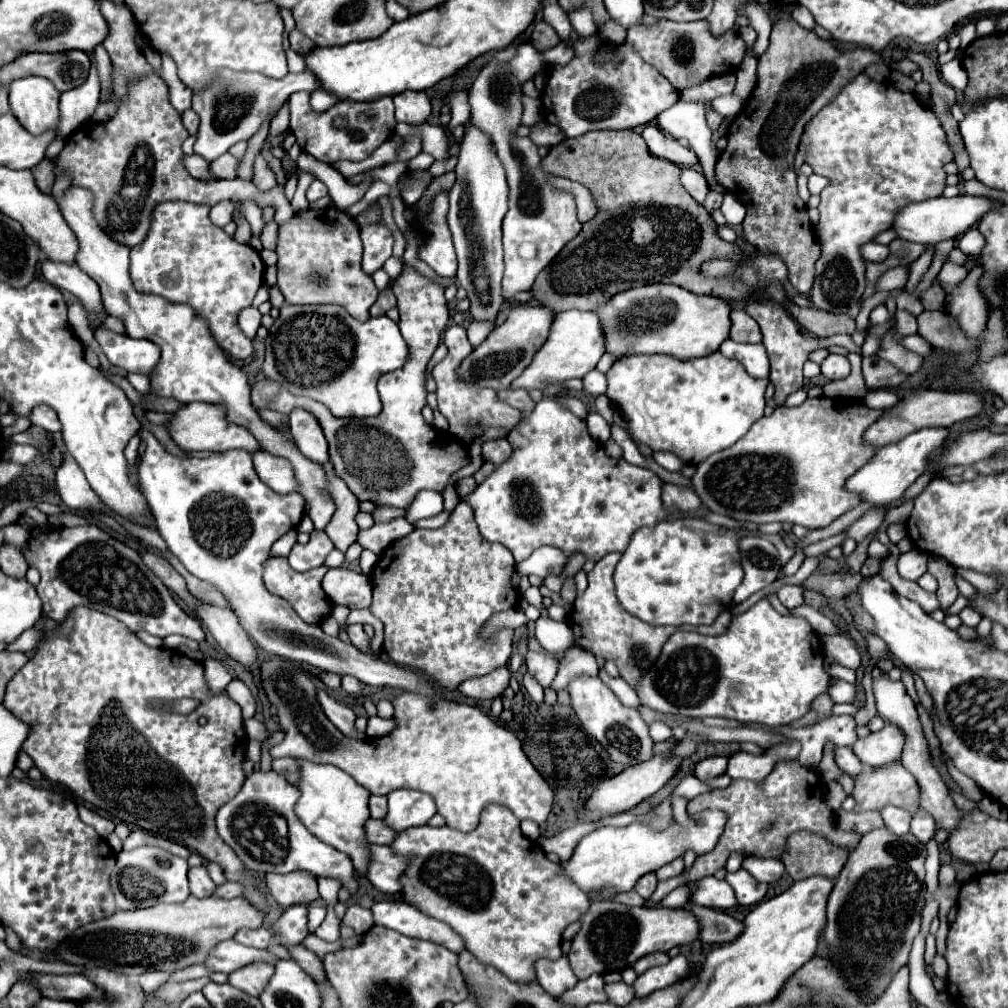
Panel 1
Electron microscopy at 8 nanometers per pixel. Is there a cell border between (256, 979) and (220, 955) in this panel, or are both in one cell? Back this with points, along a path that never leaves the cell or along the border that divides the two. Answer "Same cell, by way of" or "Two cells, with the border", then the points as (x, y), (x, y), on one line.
Two cells, with the border (229, 975), (231, 974), (231, 972), (239, 970), (239, 968), (248, 967), (248, 965), (252, 963), (267, 963), (274, 965)

